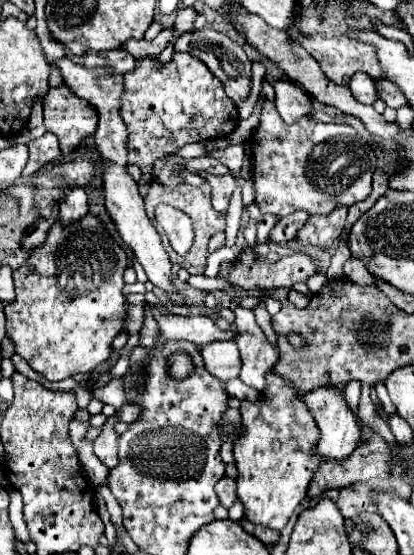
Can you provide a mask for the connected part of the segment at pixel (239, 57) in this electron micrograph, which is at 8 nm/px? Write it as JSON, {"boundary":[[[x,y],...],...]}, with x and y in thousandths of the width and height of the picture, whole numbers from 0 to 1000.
{"boundary":[[[483,54],[483,58],[454,58],[444,61],[425,79],[420,79],[420,94],[454,94],[473,105],[483,105],[507,130],[541,151],[546,169],[565,180],[580,184],[604,169],[604,148],[609,148],[609,112],[594,101],[594,94],[585,90],[585,83],[565,72],[556,72],[546,61],[522,58],[522,54]]]}

